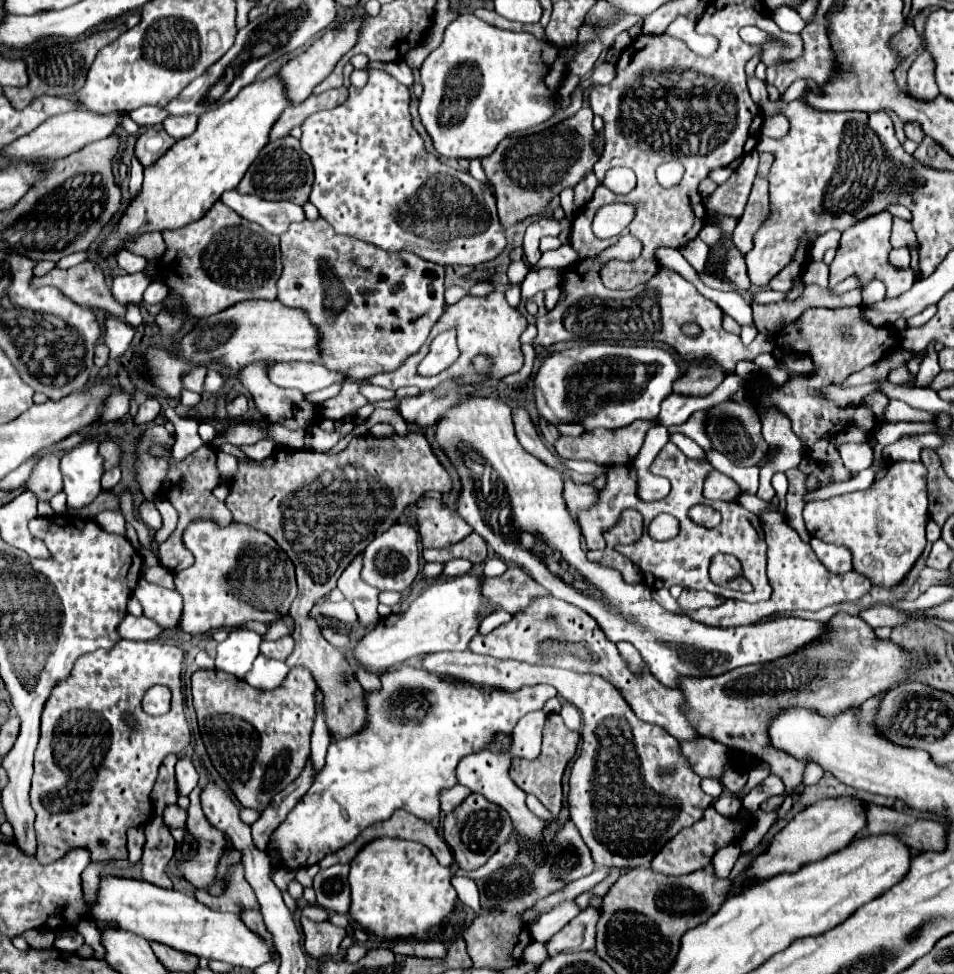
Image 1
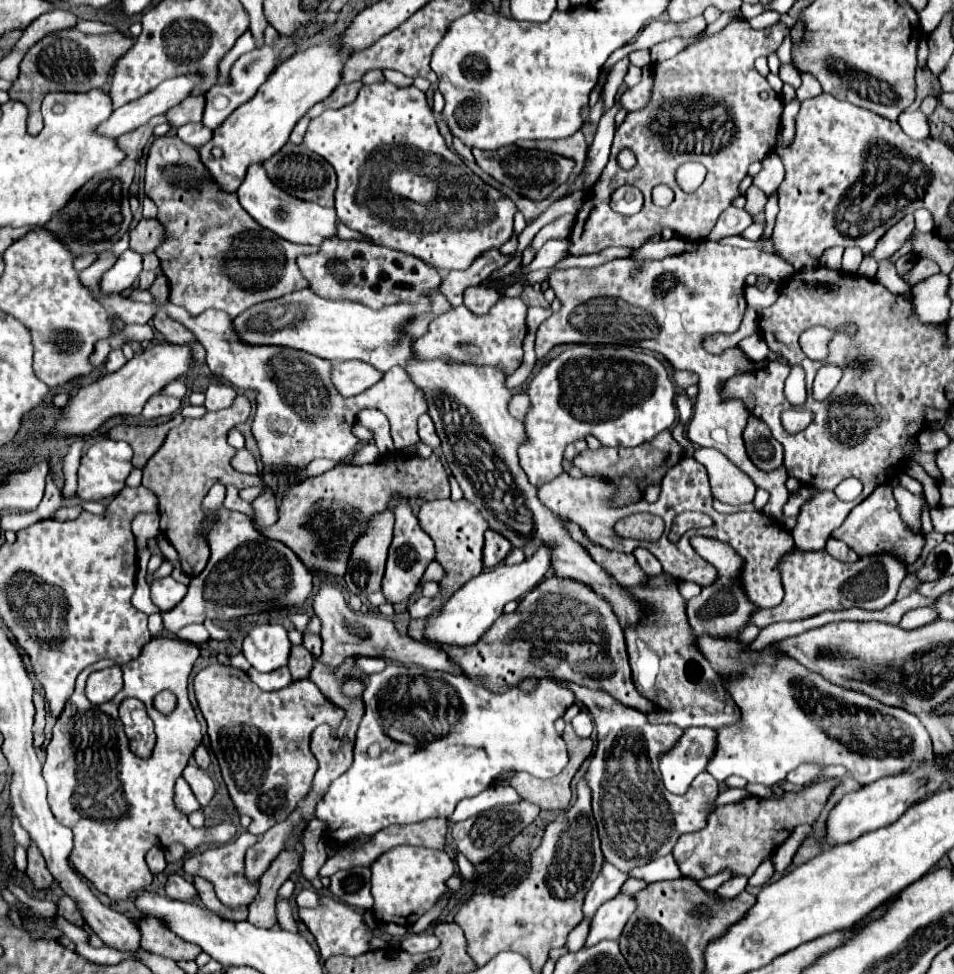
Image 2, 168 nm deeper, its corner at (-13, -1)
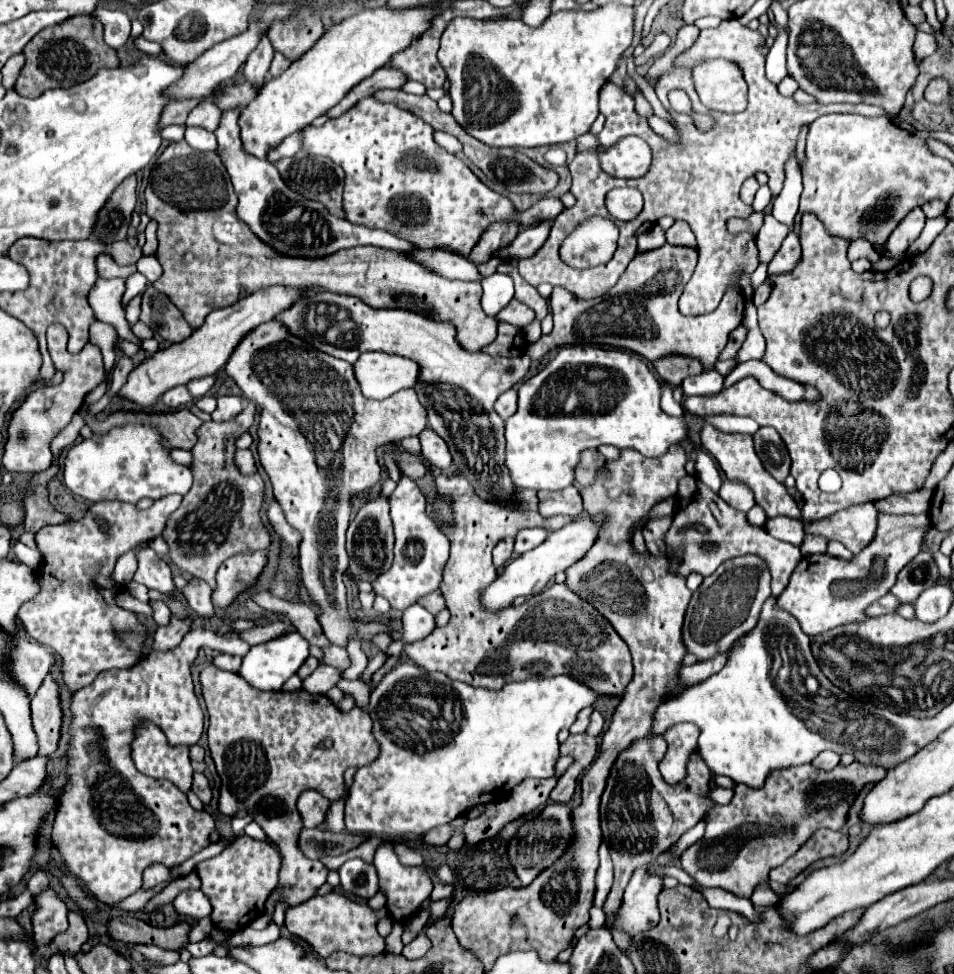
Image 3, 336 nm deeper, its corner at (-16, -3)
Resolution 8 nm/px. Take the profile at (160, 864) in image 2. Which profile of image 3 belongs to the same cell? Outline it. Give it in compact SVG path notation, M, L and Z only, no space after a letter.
M152 864L152 866L148 866L148 868L144 870L142 880L144 880L142 890L150 890L150 888L162 884L162 882L172 880L172 876L170 876L170 870L168 870L166 866L162 866L162 864Z

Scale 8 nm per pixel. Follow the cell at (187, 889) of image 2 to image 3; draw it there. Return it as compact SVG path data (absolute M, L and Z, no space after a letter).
M184 890L180 892L172 906L176 908L176 912L180 916L186 916L186 918L194 918L194 920L200 920L200 918L206 918L212 914L212 904L208 900L208 896L204 896L202 890Z

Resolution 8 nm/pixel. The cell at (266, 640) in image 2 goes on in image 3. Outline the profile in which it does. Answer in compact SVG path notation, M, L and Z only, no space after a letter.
M298 632L270 640L266 644L258 644L252 646L250 652L242 658L242 666L238 670L238 674L252 686L252 688L260 688L260 690L282 690L284 682L298 672L298 668L306 662L306 658L310 656L310 644L306 638L302 638Z

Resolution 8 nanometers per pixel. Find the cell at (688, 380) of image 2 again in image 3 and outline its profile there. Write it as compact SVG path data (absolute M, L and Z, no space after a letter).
M664 356L656 362L652 362L654 370L658 372L658 376L674 386L682 384L682 380L686 376L692 376L692 374L700 374L704 372L704 364L700 364L700 360L696 358L690 358L690 356Z

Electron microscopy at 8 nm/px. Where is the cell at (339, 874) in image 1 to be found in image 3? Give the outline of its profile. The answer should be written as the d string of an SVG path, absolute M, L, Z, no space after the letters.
M352 858L342 864L340 872L340 886L344 892L354 894L358 898L372 898L378 892L378 876L376 868L360 858Z

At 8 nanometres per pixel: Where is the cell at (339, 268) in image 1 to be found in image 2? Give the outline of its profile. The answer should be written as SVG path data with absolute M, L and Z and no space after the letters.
M325 238L317 254L301 256L297 258L297 264L309 282L309 288L315 294L321 294L321 298L349 298L349 302L361 302L373 310L397 302L417 302L421 294L429 294L433 310L429 310L429 314L419 314L413 318L413 322L409 322L409 326L405 326L405 334L409 334L413 340L425 336L425 330L429 330L429 322L433 322L435 316L443 316L451 310L449 300L439 290L443 282L439 270L433 270L433 266L427 266L419 258L401 254L397 250L385 250L365 240Z

